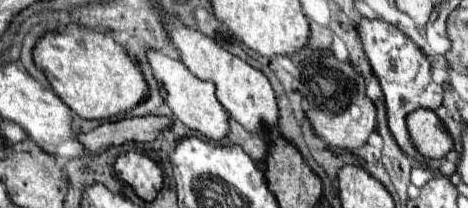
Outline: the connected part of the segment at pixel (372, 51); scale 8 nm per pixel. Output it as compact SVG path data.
M361 19L359 37L361 37L365 53L371 61L371 67L373 67L379 83L381 83L385 103L387 103L389 129L391 129L397 145L417 165L429 165L429 161L423 155L419 155L419 151L413 147L409 133L407 133L407 127L405 127L405 117L411 111L415 111L415 109L437 109L443 103L443 87L433 81L429 59L395 25L379 21L379 19Z

